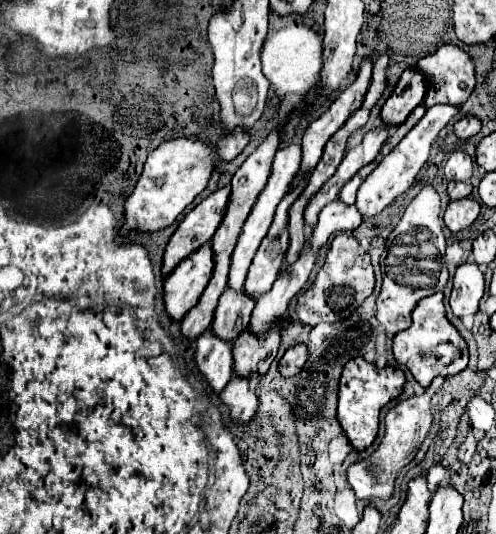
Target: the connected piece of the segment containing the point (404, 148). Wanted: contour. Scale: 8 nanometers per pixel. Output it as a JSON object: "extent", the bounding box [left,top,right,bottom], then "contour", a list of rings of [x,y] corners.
{"extent":[357,104,459,218],"contour":[[[435,104],[427,110],[427,114],[413,126],[413,130],[395,146],[395,150],[391,154],[387,154],[379,166],[365,178],[365,182],[359,186],[357,192],[357,210],[363,214],[363,218],[373,218],[379,212],[383,212],[397,196],[401,196],[403,192],[409,190],[409,186],[413,184],[417,172],[423,168],[423,164],[429,158],[429,148],[433,144],[433,140],[439,136],[439,132],[447,126],[447,122],[459,112],[457,106],[449,106],[449,104]]]}

